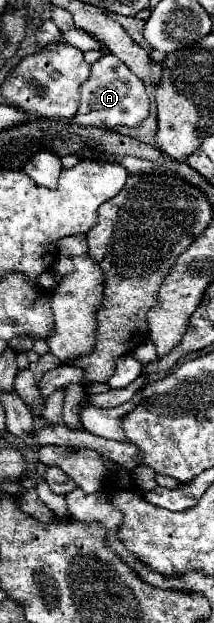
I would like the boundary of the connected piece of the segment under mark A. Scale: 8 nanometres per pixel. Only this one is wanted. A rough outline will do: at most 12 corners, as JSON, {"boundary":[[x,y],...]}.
{"boundary":[[104,53],[80,85],[82,127],[138,127],[146,85]]}

